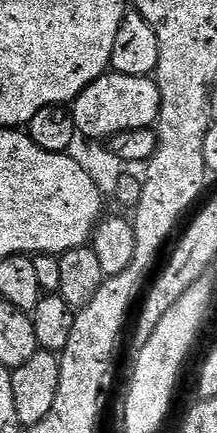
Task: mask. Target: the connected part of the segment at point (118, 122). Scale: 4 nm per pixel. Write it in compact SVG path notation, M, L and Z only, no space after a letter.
M106 73L79 93L71 110L77 133L88 139L107 141L112 135L122 135L124 131L153 127L159 117L160 104L161 94L152 78Z

